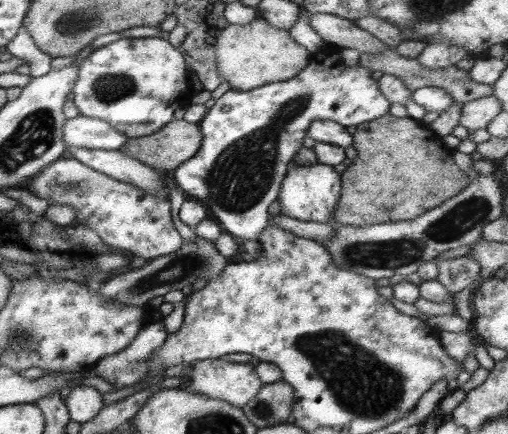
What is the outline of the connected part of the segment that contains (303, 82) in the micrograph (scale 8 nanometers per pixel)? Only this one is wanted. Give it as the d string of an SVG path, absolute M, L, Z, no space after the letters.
M326 44L325 46L322 46L318 52L309 56L308 66L304 70L296 73L296 76L289 78L288 80L263 84L258 88L247 91L228 89L215 100L214 105L207 110L206 115L202 118L202 121L199 122L200 124L198 127L202 136L200 148L194 156L191 156L188 160L185 160L174 169L174 182L177 188L186 197L193 197L196 202L200 202L207 208L208 212L218 220L218 224L220 224L221 228L224 228L224 230L235 237L236 240L243 238L243 240L253 240L254 242L257 242L259 234L269 225L268 222L270 217L268 216L268 207L272 202L277 200L282 180L284 180L284 177L290 168L292 157L294 157L296 151L302 147L302 138L304 138L304 135L306 134L305 130L312 124L312 120L330 120L331 122L340 124L340 126L346 128L349 126L357 127L360 124L378 120L378 118L381 118L384 114L388 114L391 102L388 102L387 98L379 91L377 81L370 77L372 71L357 65L354 67L344 67L342 64L343 59L338 53L335 46Z

